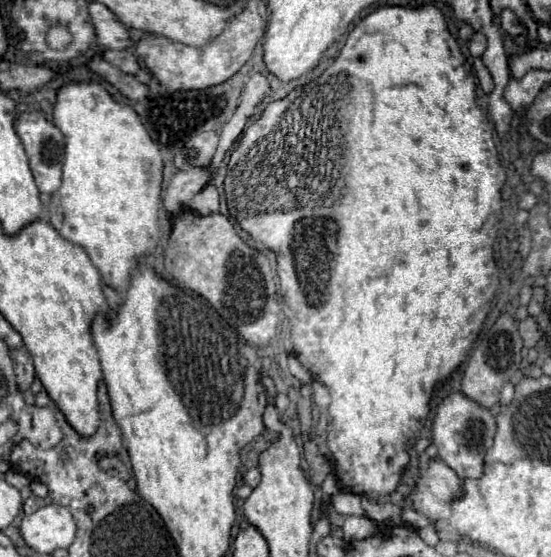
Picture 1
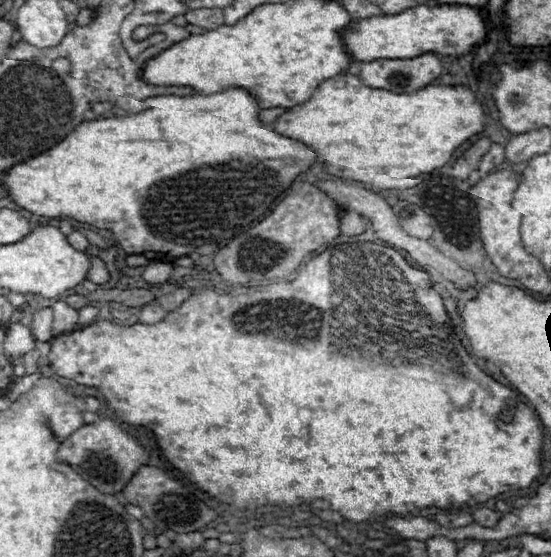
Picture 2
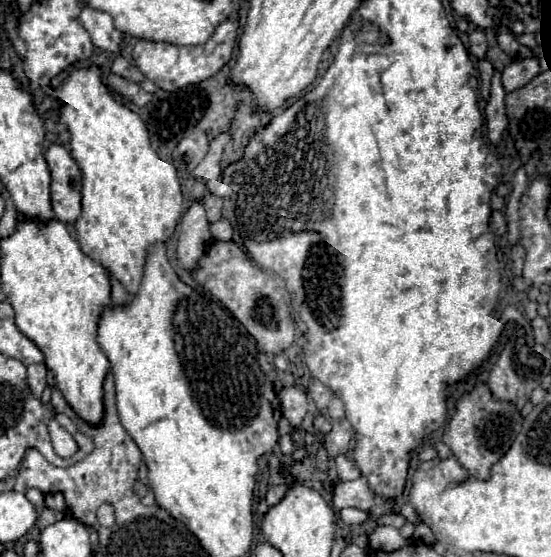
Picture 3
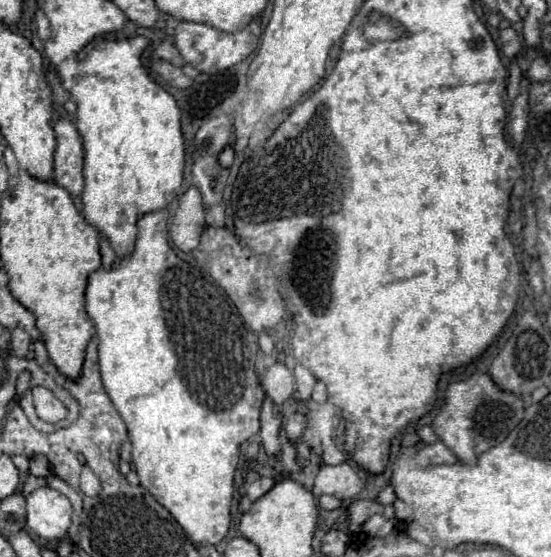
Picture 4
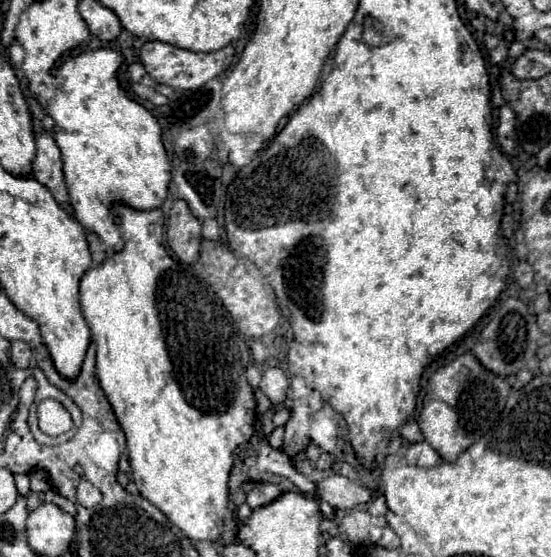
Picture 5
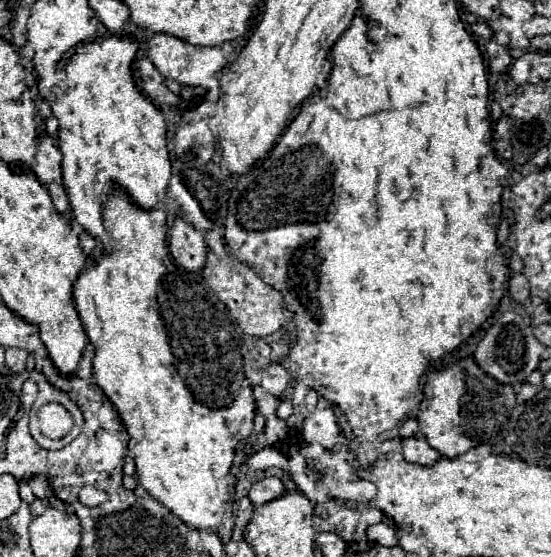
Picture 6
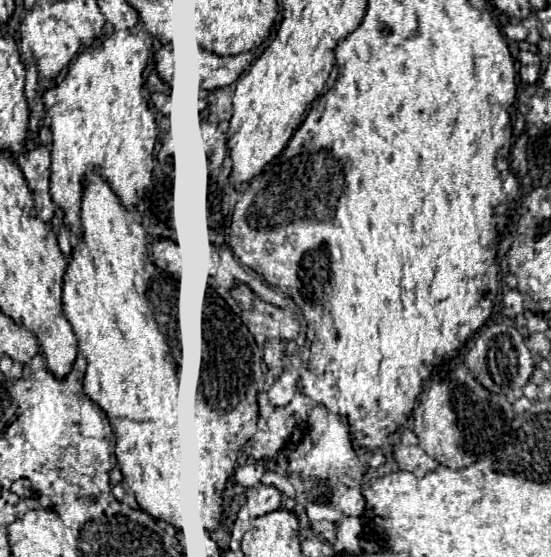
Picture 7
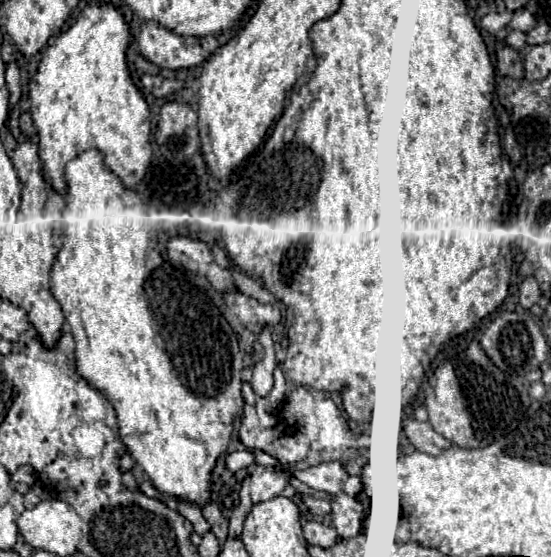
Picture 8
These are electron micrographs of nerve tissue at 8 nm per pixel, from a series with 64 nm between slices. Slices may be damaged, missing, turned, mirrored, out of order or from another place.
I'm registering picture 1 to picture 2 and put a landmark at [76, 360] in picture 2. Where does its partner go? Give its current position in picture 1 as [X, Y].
[374, 465]

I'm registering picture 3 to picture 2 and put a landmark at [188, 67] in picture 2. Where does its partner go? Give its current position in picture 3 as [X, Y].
[88, 391]

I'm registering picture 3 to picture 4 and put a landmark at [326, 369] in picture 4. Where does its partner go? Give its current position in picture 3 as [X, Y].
[341, 385]

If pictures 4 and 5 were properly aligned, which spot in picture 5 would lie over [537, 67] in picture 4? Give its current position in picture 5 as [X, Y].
[520, 68]

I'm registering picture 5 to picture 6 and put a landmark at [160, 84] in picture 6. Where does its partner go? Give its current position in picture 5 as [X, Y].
[156, 90]

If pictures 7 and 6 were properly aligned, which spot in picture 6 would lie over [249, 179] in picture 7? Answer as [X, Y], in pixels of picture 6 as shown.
[240, 178]

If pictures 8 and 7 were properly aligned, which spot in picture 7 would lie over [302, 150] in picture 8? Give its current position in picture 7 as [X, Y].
[320, 158]

